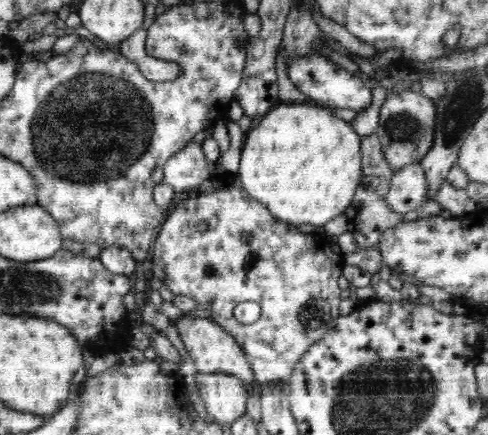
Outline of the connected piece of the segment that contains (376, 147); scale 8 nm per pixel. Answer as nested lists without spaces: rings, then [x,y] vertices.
[[[376,133],[361,137],[361,155],[363,175],[361,184],[356,189],[352,204],[345,210],[344,215],[348,219],[347,231],[353,236],[360,248],[378,246],[382,234],[388,228],[393,228],[403,222],[403,215],[392,212],[385,201],[385,192],[390,186],[392,169],[384,158],[382,145]]]

